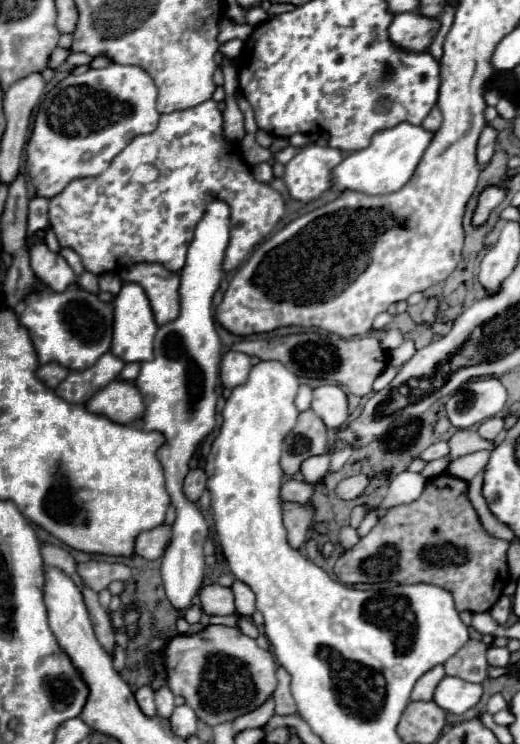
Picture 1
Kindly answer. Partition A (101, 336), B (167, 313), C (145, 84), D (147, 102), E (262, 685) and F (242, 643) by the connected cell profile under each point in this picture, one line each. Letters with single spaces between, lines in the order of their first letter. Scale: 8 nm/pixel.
A
B
C D
E F

